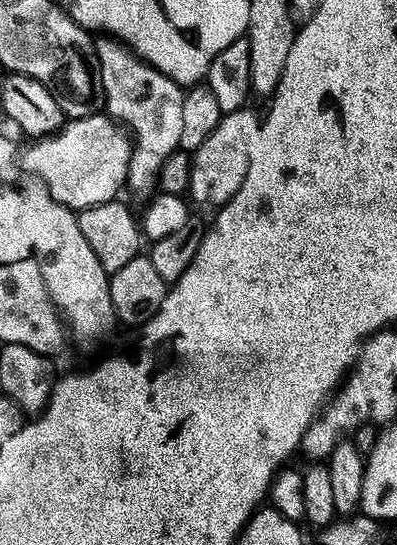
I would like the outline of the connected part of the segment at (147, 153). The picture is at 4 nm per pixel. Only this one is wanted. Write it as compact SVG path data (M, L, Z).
M99 39L94 46L94 55L98 61L96 79L102 86L101 103L104 112L113 118L126 116L124 124L132 137L130 168L127 170L125 187L129 190L131 188L138 196L153 197L164 162L180 148L186 92L183 85L160 74L160 70L141 60L120 40Z

